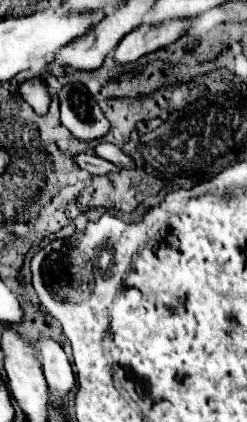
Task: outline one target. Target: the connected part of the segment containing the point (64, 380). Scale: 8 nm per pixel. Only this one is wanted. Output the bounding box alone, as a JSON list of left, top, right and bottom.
[37,335,75,405]

